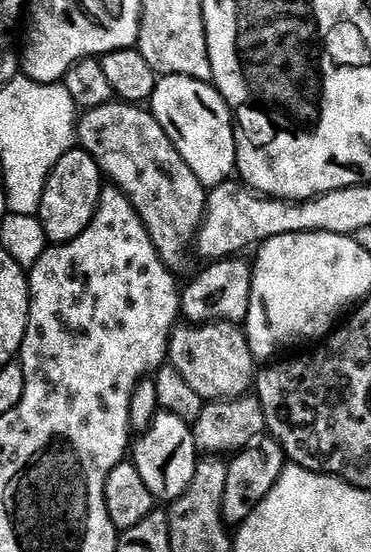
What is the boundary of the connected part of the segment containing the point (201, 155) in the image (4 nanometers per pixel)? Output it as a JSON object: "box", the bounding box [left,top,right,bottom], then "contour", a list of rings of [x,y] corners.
{"box":[148,74,239,189],"contour":[[[163,74],[148,103],[158,120],[176,136],[178,152],[186,164],[207,189],[213,189],[235,174],[239,136],[236,134],[236,119],[232,108],[213,82],[206,80],[205,83],[204,80],[192,75]]]}

